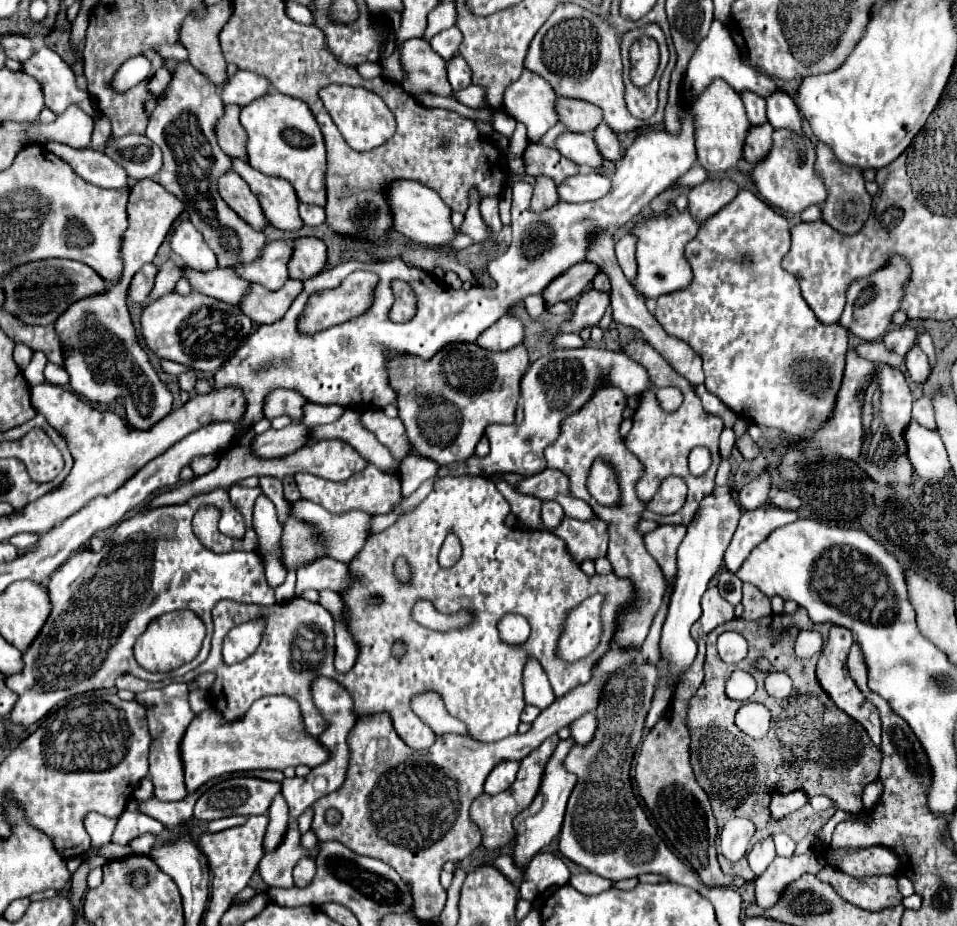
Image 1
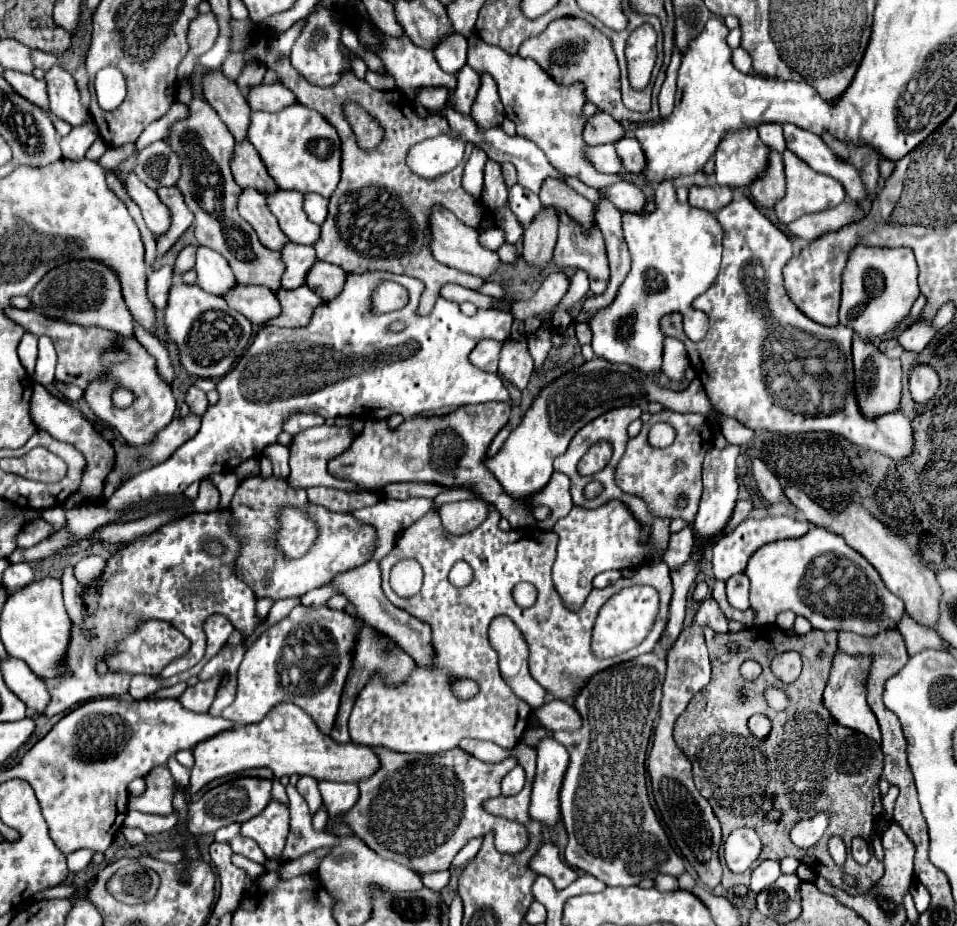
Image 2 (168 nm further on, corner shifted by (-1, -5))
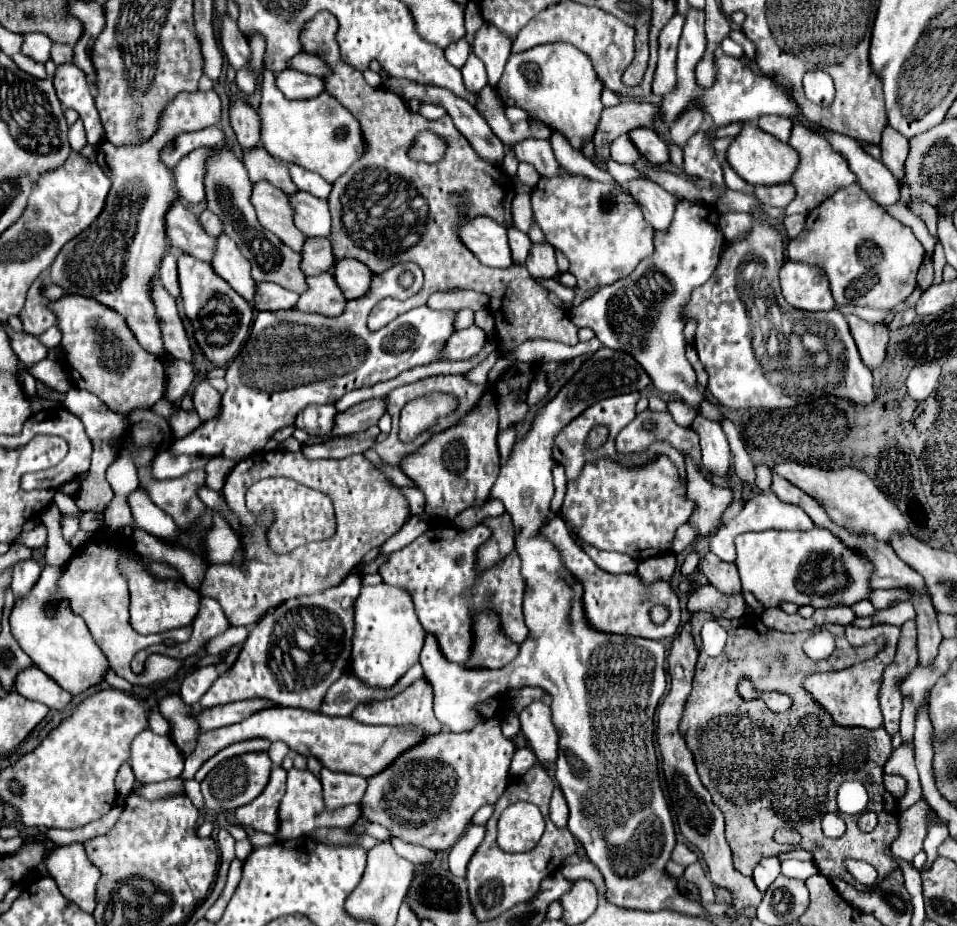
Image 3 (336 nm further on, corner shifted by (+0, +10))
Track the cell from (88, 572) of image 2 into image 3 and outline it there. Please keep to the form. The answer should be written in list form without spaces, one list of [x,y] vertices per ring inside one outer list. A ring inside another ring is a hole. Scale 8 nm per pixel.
[[[45,567],[37,585],[33,587],[31,595],[23,601],[17,601],[11,613],[11,631],[23,651],[33,659],[33,663],[47,673],[53,681],[57,681],[63,689],[71,691],[73,695],[79,695],[87,691],[89,687],[103,683],[105,675],[109,673],[111,665],[105,657],[105,653],[95,643],[93,635],[89,633],[85,621],[71,613],[69,605],[63,603],[55,613],[55,619],[49,619],[43,611],[45,601],[55,593],[57,581],[61,575],[61,567]]]

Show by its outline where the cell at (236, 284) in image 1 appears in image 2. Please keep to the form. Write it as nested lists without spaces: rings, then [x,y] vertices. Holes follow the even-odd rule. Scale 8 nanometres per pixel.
[[[236,284],[236,288],[230,288],[230,292],[224,294],[224,300],[230,308],[236,308],[236,312],[258,326],[280,314],[280,304],[270,288]]]

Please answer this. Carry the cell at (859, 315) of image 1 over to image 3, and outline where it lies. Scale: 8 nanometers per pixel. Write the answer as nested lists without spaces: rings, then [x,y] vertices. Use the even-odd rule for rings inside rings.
[[[849,185],[839,189],[817,209],[807,213],[805,229],[793,241],[787,243],[785,251],[789,261],[807,263],[811,267],[821,269],[827,275],[837,305],[859,305],[859,307],[873,307],[881,311],[893,309],[913,293],[913,289],[917,287],[917,279],[915,279],[917,271],[925,259],[925,249],[913,235],[911,227],[891,217],[859,185]]]

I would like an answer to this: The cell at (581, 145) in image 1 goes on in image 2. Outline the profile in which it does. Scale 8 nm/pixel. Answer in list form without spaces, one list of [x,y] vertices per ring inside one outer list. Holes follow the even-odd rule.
[[[612,144],[586,146],[584,156],[602,174],[618,174],[622,170],[622,162],[620,162],[620,158],[618,158],[618,154],[616,154]]]

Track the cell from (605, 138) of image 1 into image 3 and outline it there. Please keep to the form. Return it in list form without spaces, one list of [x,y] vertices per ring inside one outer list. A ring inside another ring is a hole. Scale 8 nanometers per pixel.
[[[639,127],[639,129],[633,129],[629,133],[629,137],[635,143],[635,147],[641,151],[641,155],[645,157],[645,161],[649,161],[651,165],[659,167],[665,161],[669,161],[667,139],[661,137],[659,133],[655,133],[655,129]]]

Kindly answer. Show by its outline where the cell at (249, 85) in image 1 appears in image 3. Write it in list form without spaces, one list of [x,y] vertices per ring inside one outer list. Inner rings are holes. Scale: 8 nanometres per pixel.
[[[285,69],[275,75],[275,85],[289,99],[311,99],[325,91],[325,81],[315,75],[301,73],[297,69]]]

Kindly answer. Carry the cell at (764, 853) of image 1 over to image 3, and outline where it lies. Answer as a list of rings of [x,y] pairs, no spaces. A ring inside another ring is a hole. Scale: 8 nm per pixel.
[[[777,857],[763,859],[753,871],[753,879],[755,879],[755,885],[759,887],[759,891],[765,893],[765,889],[779,877],[779,873],[781,873],[781,867],[779,867]]]

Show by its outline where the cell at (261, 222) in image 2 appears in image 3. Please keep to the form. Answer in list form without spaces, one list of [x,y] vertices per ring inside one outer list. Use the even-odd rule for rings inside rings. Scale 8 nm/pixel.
[[[259,181],[259,183],[253,185],[251,201],[255,205],[259,223],[267,231],[277,235],[287,247],[301,253],[305,235],[293,223],[293,213],[295,211],[291,209],[289,195],[283,193],[281,189],[277,189],[277,187],[273,187],[267,181]]]

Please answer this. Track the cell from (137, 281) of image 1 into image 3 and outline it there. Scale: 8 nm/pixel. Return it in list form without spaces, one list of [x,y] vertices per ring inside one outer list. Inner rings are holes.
[[[171,251],[165,255],[165,259],[161,261],[161,267],[159,267],[159,281],[163,283],[163,287],[173,295],[173,297],[179,297],[181,291],[179,291],[179,277],[177,277],[177,255]]]

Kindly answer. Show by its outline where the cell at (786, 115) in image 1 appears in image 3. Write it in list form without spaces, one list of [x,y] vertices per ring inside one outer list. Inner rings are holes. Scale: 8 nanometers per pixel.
[[[823,131],[823,135],[829,139],[833,149],[849,161],[853,173],[857,175],[857,183],[869,193],[873,201],[877,201],[883,207],[897,205],[901,201],[897,179],[881,161],[867,155],[851,137],[831,131]]]

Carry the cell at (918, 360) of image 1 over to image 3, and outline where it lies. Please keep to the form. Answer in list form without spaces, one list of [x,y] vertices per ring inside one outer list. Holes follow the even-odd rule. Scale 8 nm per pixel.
[[[936,361],[915,365],[907,377],[908,394],[915,401],[927,399],[935,391],[939,375],[941,375],[941,367]]]

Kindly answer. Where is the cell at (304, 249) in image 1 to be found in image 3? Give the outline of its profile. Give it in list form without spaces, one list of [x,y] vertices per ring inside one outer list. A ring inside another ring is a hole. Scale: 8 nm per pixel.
[[[341,259],[333,269],[335,281],[347,299],[359,299],[371,289],[373,273],[357,259]]]

